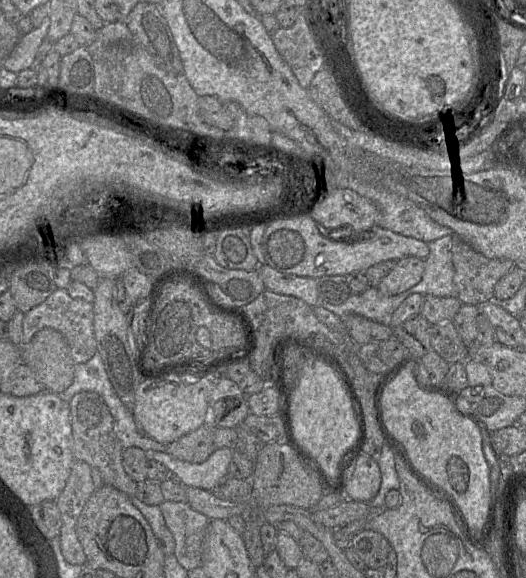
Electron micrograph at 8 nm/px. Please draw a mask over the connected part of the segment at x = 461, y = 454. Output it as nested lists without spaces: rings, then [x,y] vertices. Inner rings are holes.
[[[407,365],[385,388],[382,414],[387,429],[405,446],[414,466],[433,485],[446,491],[460,507],[475,539],[482,543],[493,513],[490,470],[478,427],[456,412],[439,393],[420,389]]]

